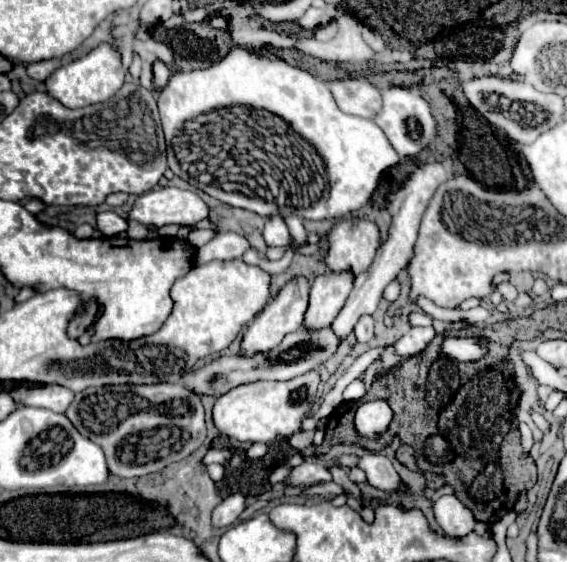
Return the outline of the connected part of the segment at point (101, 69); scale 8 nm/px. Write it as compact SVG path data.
M102 43L100 47L92 49L88 55L72 61L64 67L58 67L46 79L48 93L68 109L78 109L78 107L84 107L84 105L102 103L102 101L110 99L122 87L122 83L124 83L124 69L122 69L120 55L108 43Z

